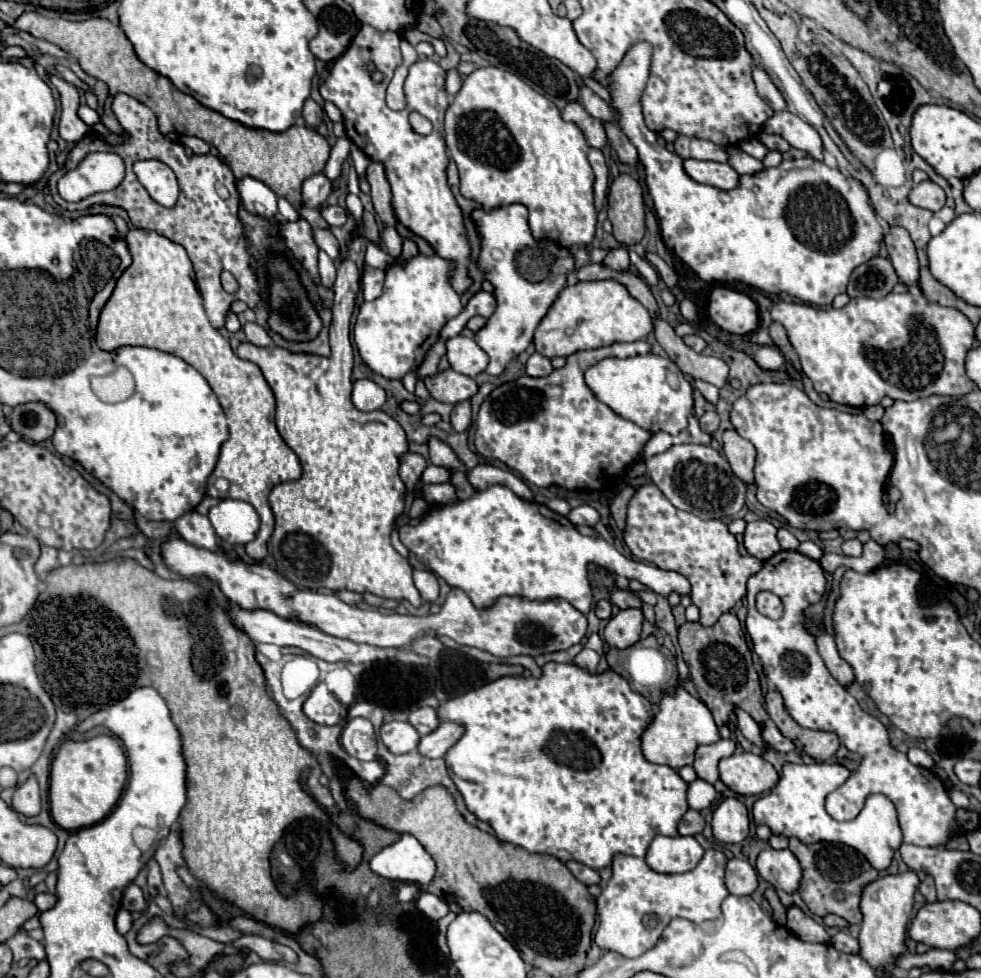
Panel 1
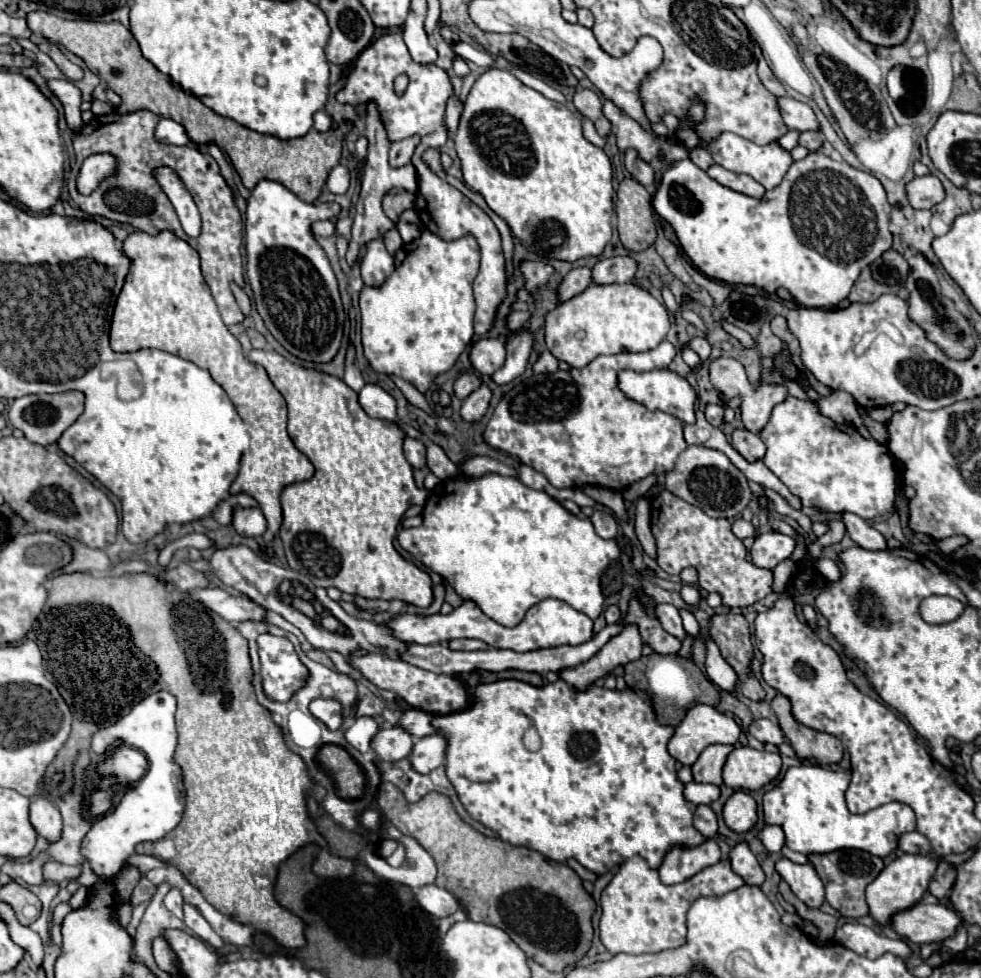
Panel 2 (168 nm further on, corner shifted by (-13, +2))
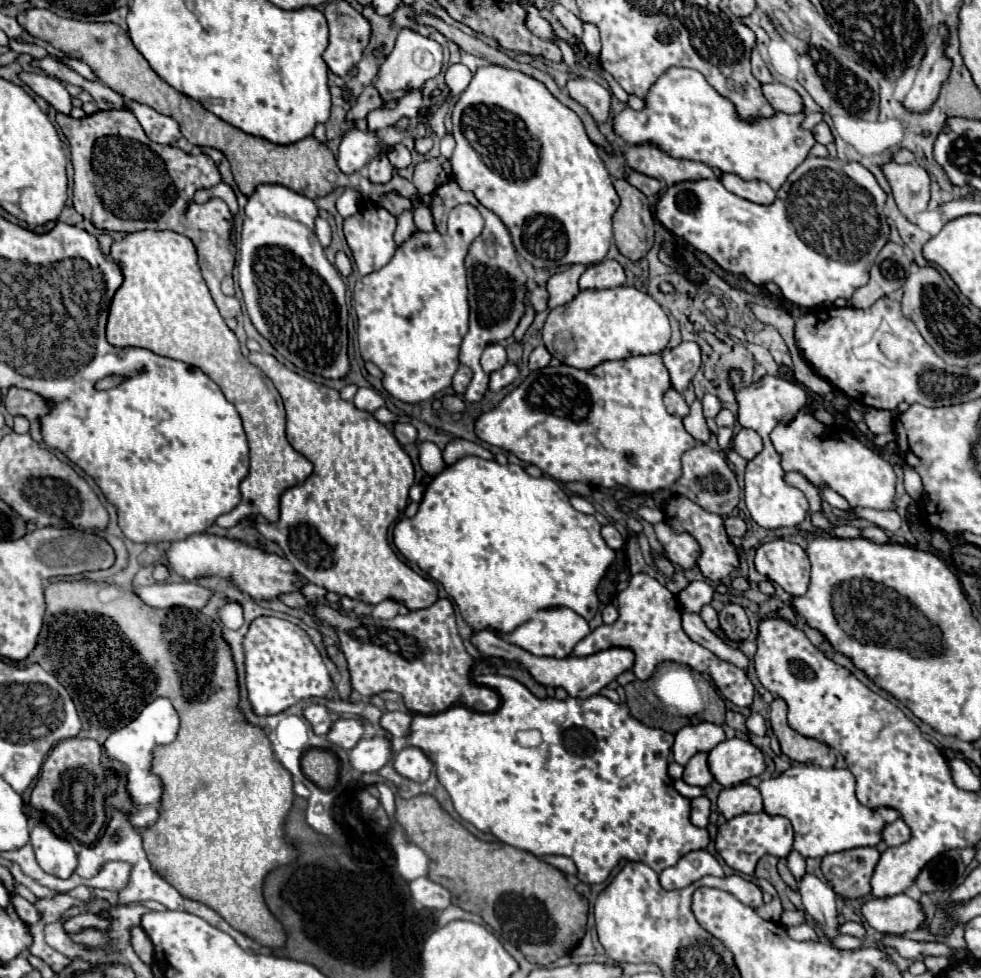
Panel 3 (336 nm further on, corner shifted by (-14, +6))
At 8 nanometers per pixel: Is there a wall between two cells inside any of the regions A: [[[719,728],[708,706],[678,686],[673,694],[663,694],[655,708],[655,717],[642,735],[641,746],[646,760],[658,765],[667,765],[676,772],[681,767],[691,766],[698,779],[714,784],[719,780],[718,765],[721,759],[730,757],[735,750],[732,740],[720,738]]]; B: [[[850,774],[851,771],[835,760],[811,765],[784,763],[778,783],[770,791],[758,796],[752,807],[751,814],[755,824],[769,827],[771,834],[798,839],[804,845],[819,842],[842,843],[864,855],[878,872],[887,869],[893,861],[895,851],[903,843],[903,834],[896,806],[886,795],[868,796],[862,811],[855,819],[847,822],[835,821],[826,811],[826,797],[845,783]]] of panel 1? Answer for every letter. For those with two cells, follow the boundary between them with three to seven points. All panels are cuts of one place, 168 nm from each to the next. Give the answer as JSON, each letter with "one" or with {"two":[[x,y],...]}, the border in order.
{"A":{"two":[[720,739],[715,742],[701,744],[694,751],[691,766]]},"B":"one"}

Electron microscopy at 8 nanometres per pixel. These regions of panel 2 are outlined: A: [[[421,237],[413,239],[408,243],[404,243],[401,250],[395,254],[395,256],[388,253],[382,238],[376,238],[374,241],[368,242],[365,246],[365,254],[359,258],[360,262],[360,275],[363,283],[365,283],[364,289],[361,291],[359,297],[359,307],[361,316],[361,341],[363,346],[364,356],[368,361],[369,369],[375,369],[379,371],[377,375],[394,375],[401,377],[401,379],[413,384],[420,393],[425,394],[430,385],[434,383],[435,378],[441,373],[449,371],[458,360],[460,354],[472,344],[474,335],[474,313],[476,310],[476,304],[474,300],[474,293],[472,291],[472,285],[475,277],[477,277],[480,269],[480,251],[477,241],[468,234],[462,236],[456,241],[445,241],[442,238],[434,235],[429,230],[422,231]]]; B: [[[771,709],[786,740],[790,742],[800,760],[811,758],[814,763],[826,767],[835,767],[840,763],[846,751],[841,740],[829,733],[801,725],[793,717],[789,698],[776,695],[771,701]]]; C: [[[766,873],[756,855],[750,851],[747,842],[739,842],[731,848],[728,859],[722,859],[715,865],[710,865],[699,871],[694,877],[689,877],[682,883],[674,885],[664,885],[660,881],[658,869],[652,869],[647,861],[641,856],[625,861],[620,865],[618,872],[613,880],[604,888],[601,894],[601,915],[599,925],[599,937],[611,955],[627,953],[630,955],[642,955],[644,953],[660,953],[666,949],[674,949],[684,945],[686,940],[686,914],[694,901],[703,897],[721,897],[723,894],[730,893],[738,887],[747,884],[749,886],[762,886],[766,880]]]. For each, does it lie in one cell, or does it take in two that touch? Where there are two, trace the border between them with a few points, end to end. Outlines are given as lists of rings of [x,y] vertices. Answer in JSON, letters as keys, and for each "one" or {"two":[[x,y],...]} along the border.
{"A":{"two":[[394,256],[394,269],[390,275],[379,285],[365,286]]},"B":"one","C":{"two":[[729,858],[730,867],[744,883]]}}

